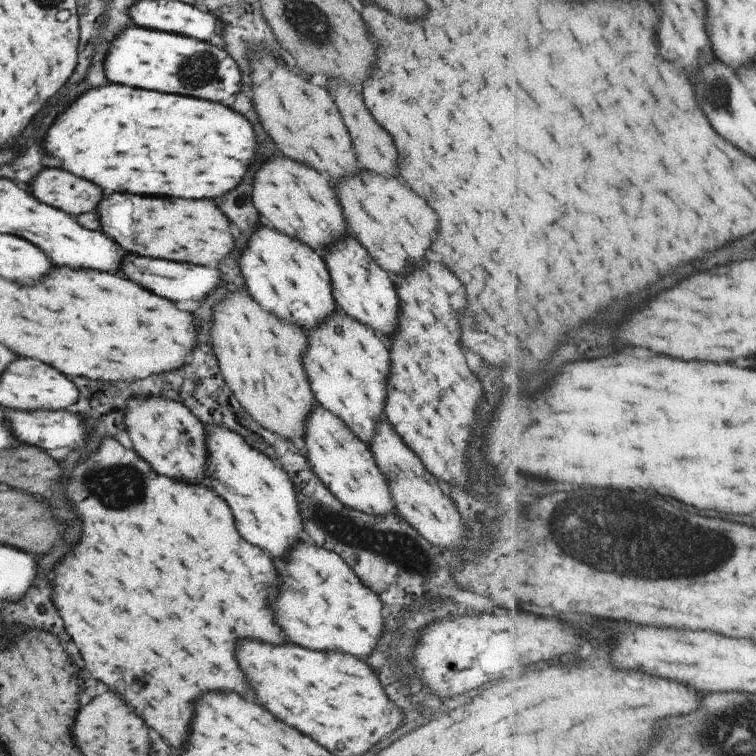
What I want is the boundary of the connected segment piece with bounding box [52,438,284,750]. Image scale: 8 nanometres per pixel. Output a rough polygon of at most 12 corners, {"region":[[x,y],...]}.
{"region":[[104,438],[52,598],[182,750],[284,644],[272,560],[204,486]]}

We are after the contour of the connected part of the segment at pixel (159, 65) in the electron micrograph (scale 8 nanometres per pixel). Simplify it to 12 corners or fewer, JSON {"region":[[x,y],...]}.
{"region":[[132,25],[110,42],[110,82],[212,102],[240,92],[208,41]]}

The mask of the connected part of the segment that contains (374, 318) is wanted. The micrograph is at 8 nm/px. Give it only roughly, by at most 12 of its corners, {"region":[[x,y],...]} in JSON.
{"region":[[349,235],[323,253],[339,310],[394,338],[392,278]]}

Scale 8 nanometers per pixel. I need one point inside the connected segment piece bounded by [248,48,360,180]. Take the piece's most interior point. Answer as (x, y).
(300, 117)

